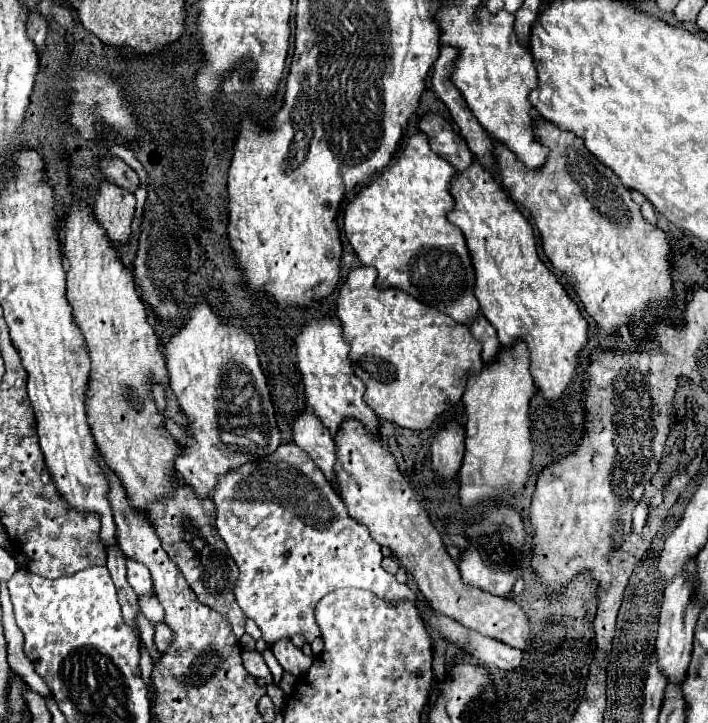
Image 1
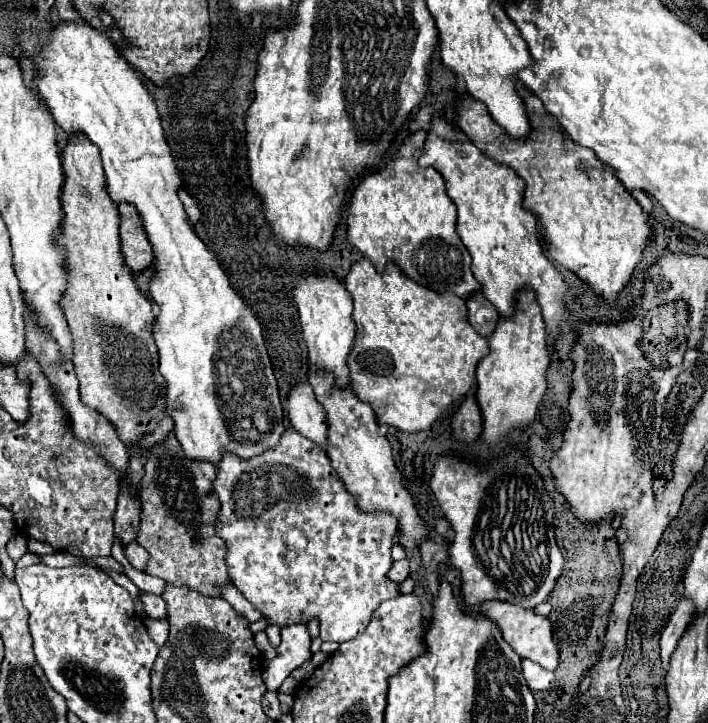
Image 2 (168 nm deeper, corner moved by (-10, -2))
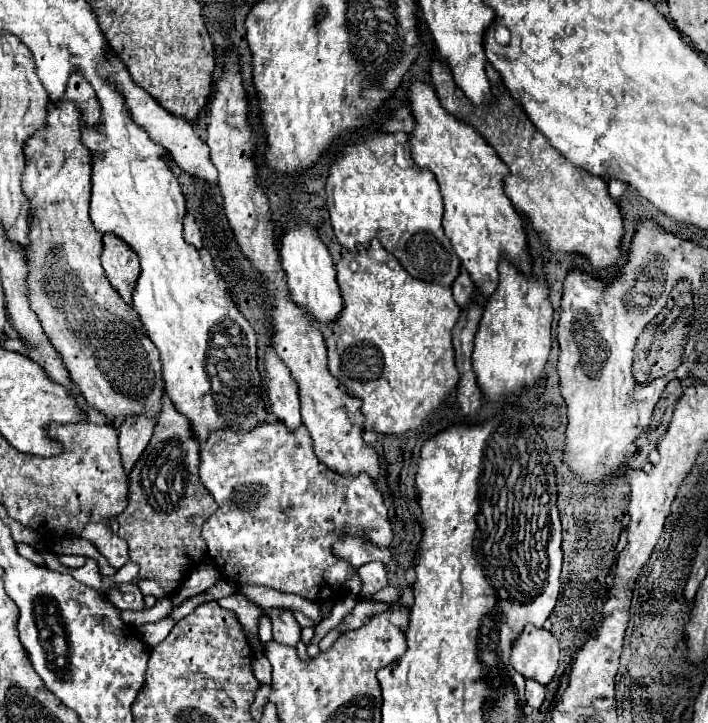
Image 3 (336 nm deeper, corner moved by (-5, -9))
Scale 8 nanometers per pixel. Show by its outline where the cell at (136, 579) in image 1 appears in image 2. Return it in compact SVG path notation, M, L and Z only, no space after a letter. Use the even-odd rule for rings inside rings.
M131 541L131 543L123 545L123 553L125 553L127 561L129 561L135 569L143 571L143 567L147 565L147 551L143 551L143 547L141 547L137 541Z

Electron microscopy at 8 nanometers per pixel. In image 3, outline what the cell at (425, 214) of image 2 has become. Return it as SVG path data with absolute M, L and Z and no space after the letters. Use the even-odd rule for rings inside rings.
M404 132L370 134L362 140L346 144L330 166L330 176L326 182L326 200L334 234L346 250L358 252L358 246L368 246L372 240L380 240L380 244L398 258L402 268L412 278L450 288L460 276L460 258L454 254L452 244L450 240L446 240L446 234L442 230L444 204L438 182L430 170L415 166L410 155L408 136Z

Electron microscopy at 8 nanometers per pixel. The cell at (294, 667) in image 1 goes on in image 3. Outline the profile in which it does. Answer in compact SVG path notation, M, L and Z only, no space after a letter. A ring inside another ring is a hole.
M266 608L272 614L268 614L272 618L272 628L274 628L274 640L286 646L294 646L300 642L300 632L302 626L296 622L296 618L292 616L290 610L278 610L278 608Z

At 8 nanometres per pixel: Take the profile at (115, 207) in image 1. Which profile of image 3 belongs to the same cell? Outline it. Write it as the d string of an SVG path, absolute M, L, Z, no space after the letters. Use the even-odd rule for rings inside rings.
M104 234L104 252L102 252L102 266L110 284L118 290L118 294L130 304L132 290L136 286L136 278L140 274L138 256L118 238L116 234Z

